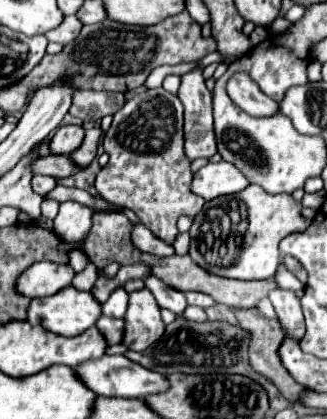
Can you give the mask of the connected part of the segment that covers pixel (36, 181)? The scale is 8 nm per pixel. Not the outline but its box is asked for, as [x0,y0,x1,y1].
[33,175,57,195]

